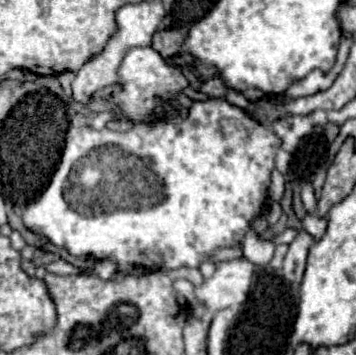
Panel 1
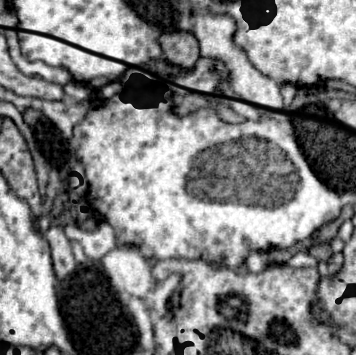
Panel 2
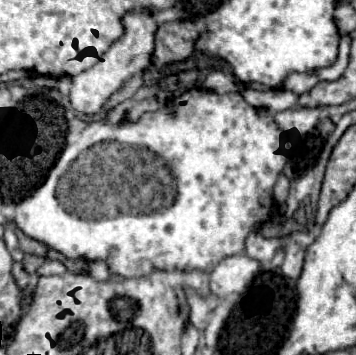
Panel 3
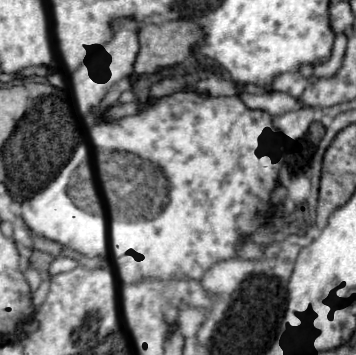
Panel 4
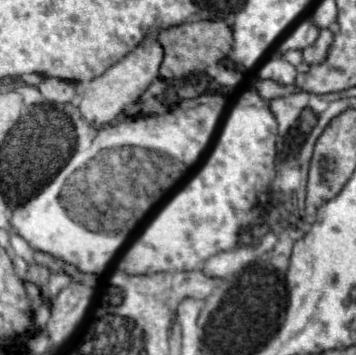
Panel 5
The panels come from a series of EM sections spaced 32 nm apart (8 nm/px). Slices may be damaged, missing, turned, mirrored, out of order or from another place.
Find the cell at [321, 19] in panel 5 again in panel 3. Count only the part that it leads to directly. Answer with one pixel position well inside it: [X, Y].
[347, 19]

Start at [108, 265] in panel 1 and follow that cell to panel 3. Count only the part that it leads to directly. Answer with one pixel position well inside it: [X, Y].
[98, 270]

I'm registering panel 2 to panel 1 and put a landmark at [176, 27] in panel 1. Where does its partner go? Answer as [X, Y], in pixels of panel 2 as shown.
[174, 34]

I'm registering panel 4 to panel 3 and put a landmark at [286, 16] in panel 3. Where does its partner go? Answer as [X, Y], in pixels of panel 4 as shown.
[281, 16]

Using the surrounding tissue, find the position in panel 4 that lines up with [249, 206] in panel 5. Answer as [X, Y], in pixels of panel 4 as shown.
[251, 218]

